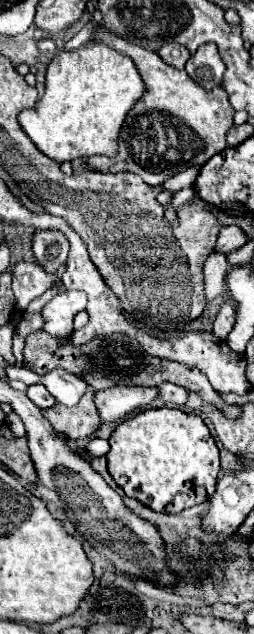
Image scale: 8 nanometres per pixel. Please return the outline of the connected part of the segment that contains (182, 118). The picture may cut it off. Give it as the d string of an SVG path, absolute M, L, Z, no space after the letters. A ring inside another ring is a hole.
M98 30L92 42L104 42L110 48L130 56L140 70L140 76L146 84L146 94L136 102L136 106L126 116L126 122L120 130L120 152L116 158L92 156L88 164L100 172L134 172L146 184L158 186L164 180L176 176L178 172L202 166L214 154L228 148L226 132L234 126L234 110L228 102L224 88L204 90L198 86L184 70L168 66L156 52L144 50L128 40Z

